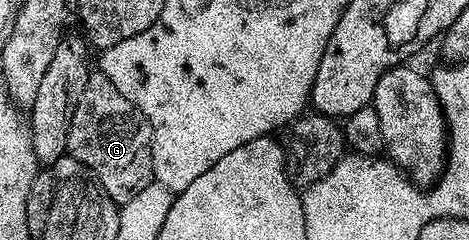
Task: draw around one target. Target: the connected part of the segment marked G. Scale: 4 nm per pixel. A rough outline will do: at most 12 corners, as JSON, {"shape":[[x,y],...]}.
{"shape":[[98,68],[66,154],[119,204],[154,181],[152,128]]}

